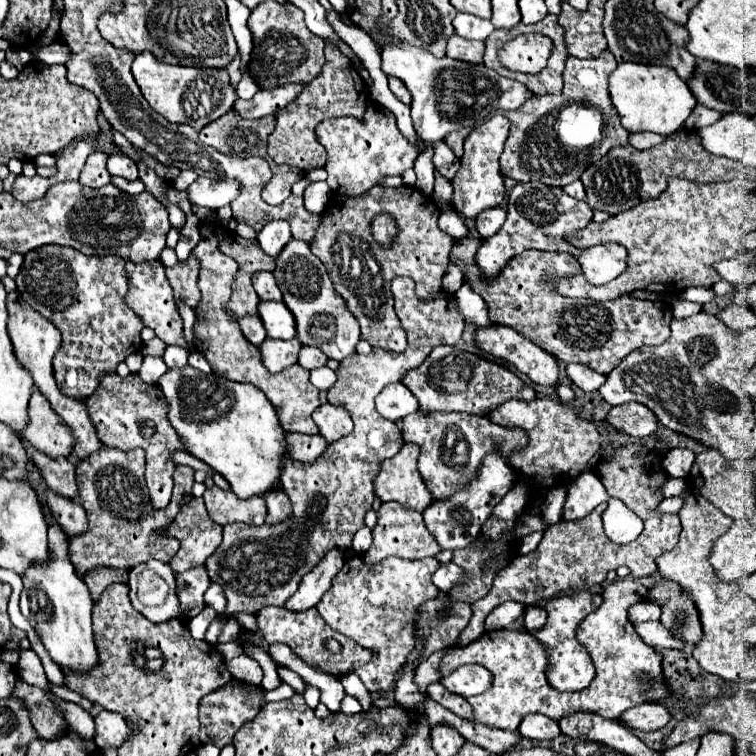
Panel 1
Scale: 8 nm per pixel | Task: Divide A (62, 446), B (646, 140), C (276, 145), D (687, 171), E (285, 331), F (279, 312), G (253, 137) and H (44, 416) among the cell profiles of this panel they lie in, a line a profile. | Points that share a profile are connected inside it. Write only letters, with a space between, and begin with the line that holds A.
A H
B
C
D
E F
G

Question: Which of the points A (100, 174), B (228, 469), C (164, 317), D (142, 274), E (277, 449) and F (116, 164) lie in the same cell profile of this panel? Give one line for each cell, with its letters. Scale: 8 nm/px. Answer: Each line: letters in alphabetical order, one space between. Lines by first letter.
A
B E
C D
F

